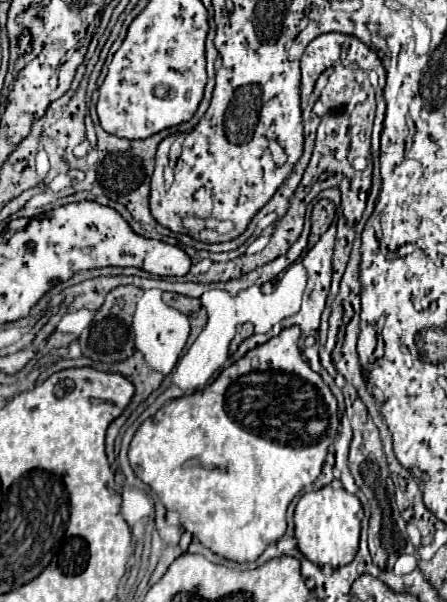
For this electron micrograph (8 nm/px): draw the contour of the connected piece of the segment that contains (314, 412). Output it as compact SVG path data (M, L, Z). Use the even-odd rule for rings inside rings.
M291 326L285 328L279 336L271 338L269 342L249 350L243 358L239 358L237 362L233 362L229 368L225 368L213 384L209 384L203 390L197 390L191 396L181 396L181 398L173 398L169 400L165 406L161 406L155 416L147 418L139 430L135 432L131 446L129 446L129 462L131 468L135 472L135 476L145 482L147 486L151 486L151 490L159 496L159 500L163 502L163 506L167 510L175 510L179 514L179 522L185 530L189 530L203 546L207 546L213 554L219 554L231 562L237 564L247 564L247 562L255 562L263 550L277 542L287 528L285 522L285 512L287 506L291 504L291 500L309 484L313 484L313 480L319 476L323 464L325 464L325 456L327 456L327 448L333 442L333 438L337 436L337 426L339 426L339 418L337 418L337 400L331 394L331 390L327 388L327 384L323 382L323 378L311 370L311 366L301 358L301 350L297 346L299 342L299 326Z

